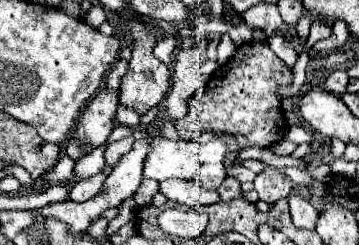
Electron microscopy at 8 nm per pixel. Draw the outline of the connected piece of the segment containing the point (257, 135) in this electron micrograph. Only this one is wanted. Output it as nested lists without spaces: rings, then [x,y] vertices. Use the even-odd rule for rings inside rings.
[[[250,41],[244,43],[236,49],[234,57],[222,65],[212,77],[210,81],[202,87],[202,91],[198,91],[188,105],[188,115],[180,121],[176,121],[176,131],[182,139],[192,139],[196,141],[198,135],[202,131],[226,131],[226,133],[242,133],[248,137],[248,145],[258,145],[258,147],[270,147],[278,141],[284,139],[284,135],[288,133],[288,123],[284,119],[284,111],[280,105],[280,97],[278,97],[278,89],[282,85],[292,85],[292,71],[290,67],[268,47],[268,43],[262,41]]]

